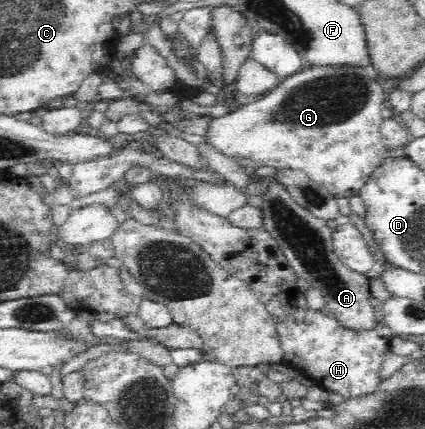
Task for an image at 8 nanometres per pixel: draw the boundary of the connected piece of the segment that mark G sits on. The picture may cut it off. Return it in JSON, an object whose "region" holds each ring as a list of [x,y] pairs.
{"region":[[[305,63],[305,67],[297,73],[281,79],[280,83],[272,87],[267,93],[261,94],[257,101],[248,104],[243,104],[236,110],[225,114],[221,117],[211,119],[209,123],[208,133],[205,135],[205,142],[215,148],[217,152],[229,157],[249,158],[258,162],[260,165],[275,167],[276,169],[295,169],[295,171],[305,171],[305,175],[312,179],[322,190],[327,190],[331,196],[335,198],[353,197],[360,195],[360,191],[369,181],[369,177],[373,175],[373,171],[383,163],[386,159],[387,148],[383,144],[381,138],[380,125],[384,120],[382,110],[387,102],[388,86],[383,83],[377,71],[369,65],[369,67],[356,67],[356,65],[327,65],[319,67]]]}

